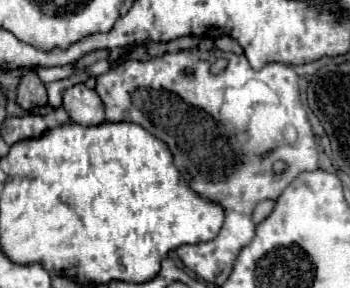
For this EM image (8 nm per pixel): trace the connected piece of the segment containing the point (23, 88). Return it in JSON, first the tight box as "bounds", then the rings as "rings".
{"bounds":[17,70,47,110],"rings":[[[31,70],[25,76],[21,76],[21,82],[17,86],[17,104],[23,110],[31,110],[35,106],[47,104],[47,90],[45,84],[39,80],[39,76]]]}

